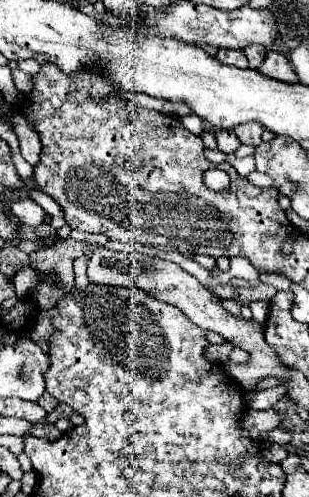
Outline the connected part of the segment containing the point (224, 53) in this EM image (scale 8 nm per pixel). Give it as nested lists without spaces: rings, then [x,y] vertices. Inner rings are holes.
[[[218,49],[216,59],[222,61],[222,63],[226,63],[226,65],[240,67],[240,69],[248,67],[248,61],[246,61],[246,55],[244,55],[242,49]]]

